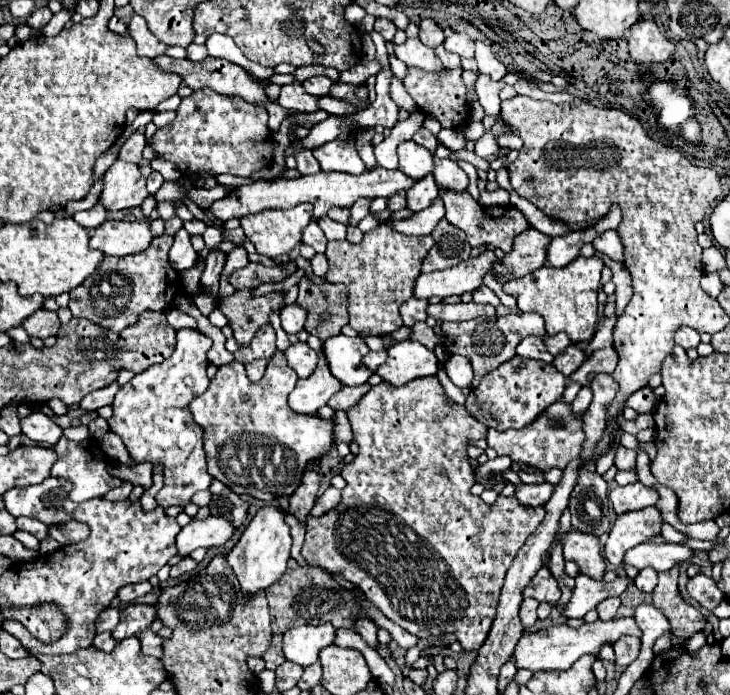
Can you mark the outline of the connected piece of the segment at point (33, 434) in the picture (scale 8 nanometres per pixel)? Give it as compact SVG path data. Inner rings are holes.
M32 412L30 416L22 418L20 424L22 424L22 434L34 442L46 442L46 444L54 446L62 438L62 428L58 428L42 412Z

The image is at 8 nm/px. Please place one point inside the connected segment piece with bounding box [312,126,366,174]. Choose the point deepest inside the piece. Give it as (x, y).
(340, 154)

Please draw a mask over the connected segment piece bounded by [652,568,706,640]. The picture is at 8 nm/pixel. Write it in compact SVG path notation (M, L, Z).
M678 568L658 572L658 586L652 592L652 604L670 620L674 636L688 640L696 632L704 630L706 618L702 612L684 602L678 592Z

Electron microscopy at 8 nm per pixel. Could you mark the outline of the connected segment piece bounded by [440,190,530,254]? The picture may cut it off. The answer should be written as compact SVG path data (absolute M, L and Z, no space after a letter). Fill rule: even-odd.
M440 192L446 204L446 220L450 224L454 224L456 228L460 228L462 232L466 232L470 246L482 246L482 244L492 244L494 248L502 250L504 254L512 250L512 242L514 238L524 232L528 226L526 218L522 216L520 210L516 210L514 206L494 206L494 208L484 208L480 206L468 192Z

